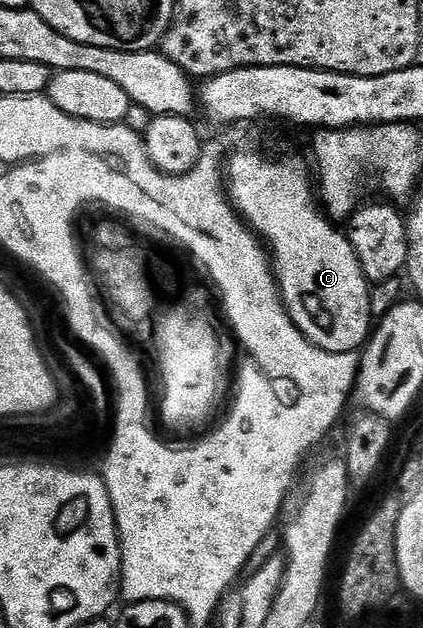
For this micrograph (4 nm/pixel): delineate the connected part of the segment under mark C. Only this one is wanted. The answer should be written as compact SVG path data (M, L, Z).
M246 149L239 150L234 156L228 159L228 174L224 179L224 190L229 198L230 204L234 206L235 211L242 216L246 226L262 240L263 244L268 248L269 254L272 256L272 266L274 268L274 278L278 281L278 291L282 294L282 303L286 307L286 311L292 317L292 321L300 329L300 333L304 333L304 337L309 343L315 343L320 349L324 349L328 353L348 353L349 351L357 352L366 346L367 339L372 334L372 319L370 323L370 291L371 284L366 282L366 275L362 271L360 261L356 257L356 253L352 249L347 232L342 231L341 226L335 225L324 214L323 208L320 206L320 200L316 194L316 183L310 175L299 175L297 173L285 173L274 169L265 168L264 165L258 164L257 160L246 159Z

